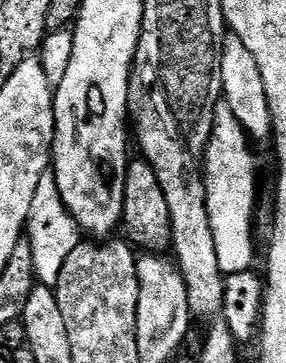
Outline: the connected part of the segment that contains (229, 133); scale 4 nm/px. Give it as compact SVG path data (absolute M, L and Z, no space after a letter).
M227 105L216 109L212 140L204 156L203 177L210 213L210 229L214 233L214 249L218 249L218 265L225 276L253 270L252 214L256 211L256 167L252 164L249 136Z

